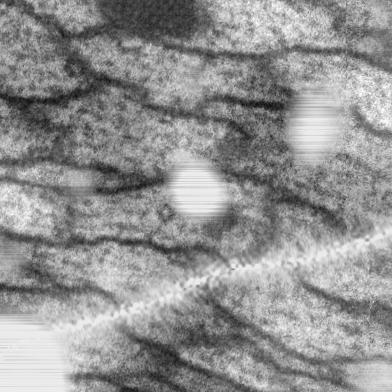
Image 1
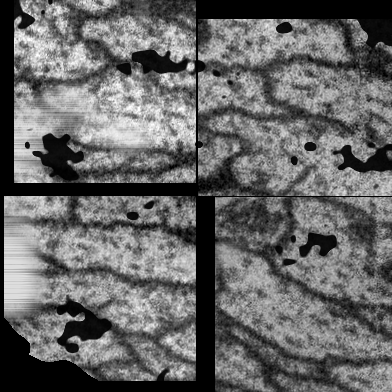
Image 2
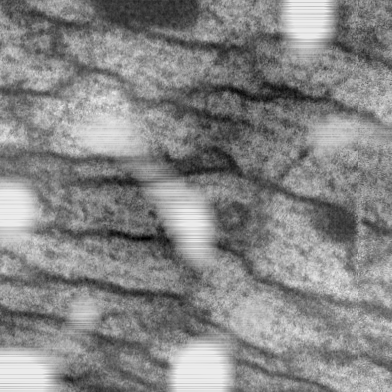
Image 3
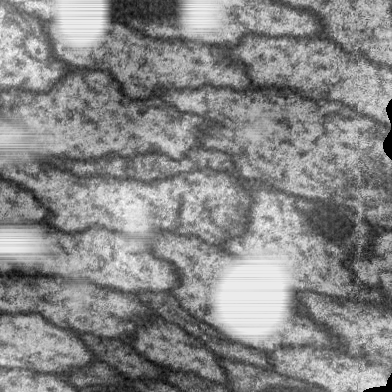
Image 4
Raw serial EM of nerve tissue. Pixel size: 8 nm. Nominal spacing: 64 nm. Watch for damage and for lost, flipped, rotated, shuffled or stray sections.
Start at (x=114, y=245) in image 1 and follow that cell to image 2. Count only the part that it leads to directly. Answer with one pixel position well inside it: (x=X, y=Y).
(x=148, y=254)

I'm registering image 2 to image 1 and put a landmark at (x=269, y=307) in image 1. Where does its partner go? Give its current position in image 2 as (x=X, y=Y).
(x=276, y=313)

